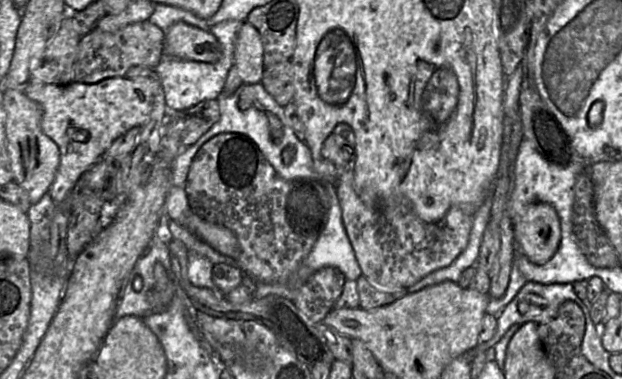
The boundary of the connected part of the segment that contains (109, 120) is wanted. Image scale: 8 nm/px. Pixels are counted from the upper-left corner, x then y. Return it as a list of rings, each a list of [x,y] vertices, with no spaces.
[[[112,77],[94,84],[71,82],[66,85],[29,81],[20,89],[42,108],[42,130],[57,144],[60,150],[59,166],[49,189],[50,197],[57,205],[66,198],[82,175],[102,159],[105,151],[118,137],[133,127],[141,127],[148,121],[156,95],[159,92],[164,94],[159,79],[145,77],[133,79]]]

